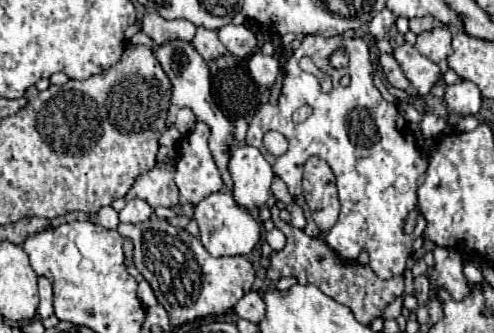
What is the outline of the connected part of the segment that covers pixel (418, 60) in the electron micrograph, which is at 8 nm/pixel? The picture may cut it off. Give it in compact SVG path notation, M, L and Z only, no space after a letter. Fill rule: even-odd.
M410 43L396 47L394 57L402 71L406 73L406 77L410 79L410 83L414 85L414 89L418 91L418 95L426 97L438 79L438 65L432 63L422 53L418 53L418 49L412 47Z

